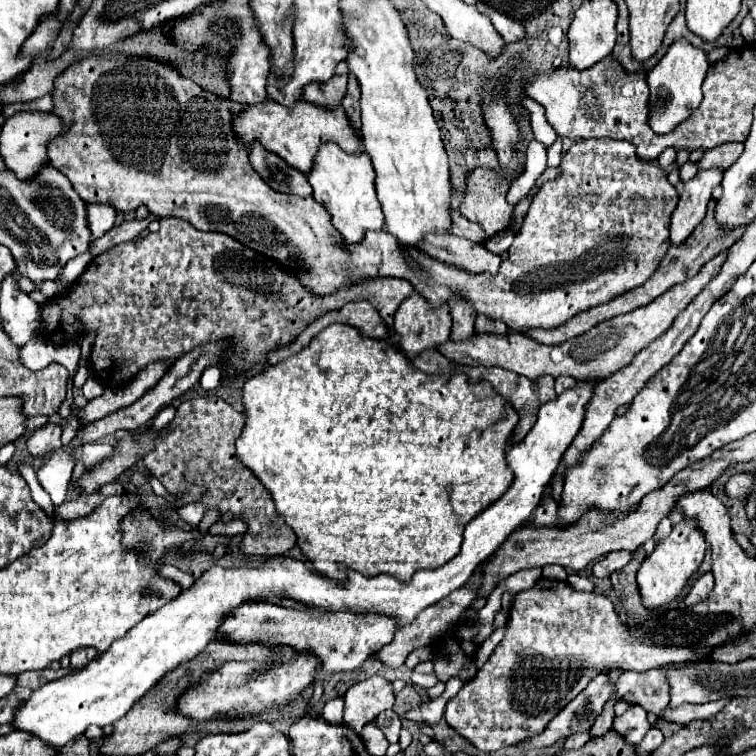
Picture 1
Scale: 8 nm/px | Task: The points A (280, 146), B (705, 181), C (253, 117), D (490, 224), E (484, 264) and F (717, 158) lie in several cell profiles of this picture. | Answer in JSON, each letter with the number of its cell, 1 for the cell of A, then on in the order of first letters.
{"A":1,"B":2,"C":1,"D":3,"E":4,"F":5}

